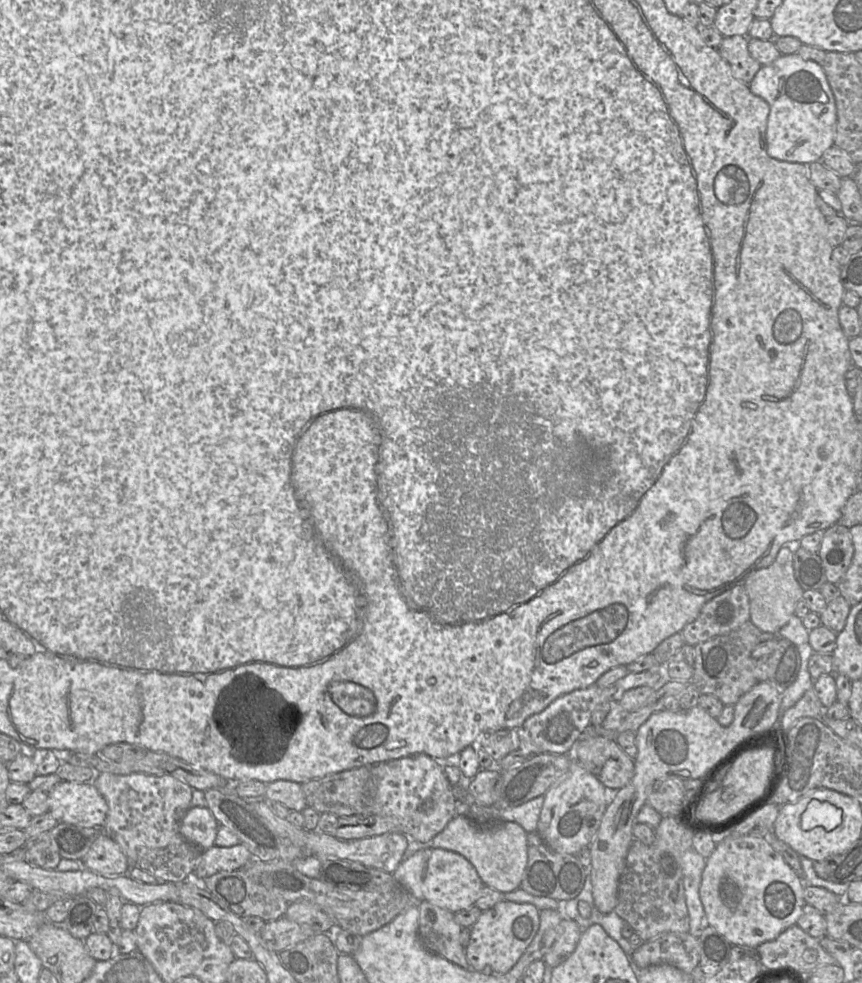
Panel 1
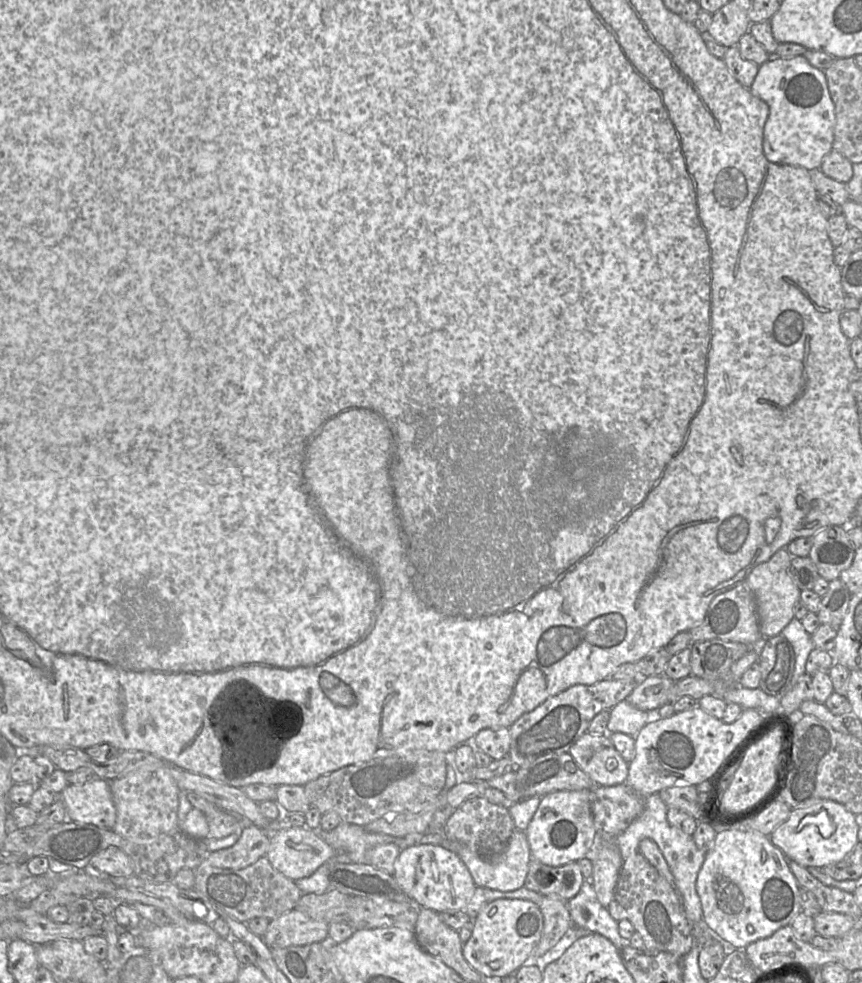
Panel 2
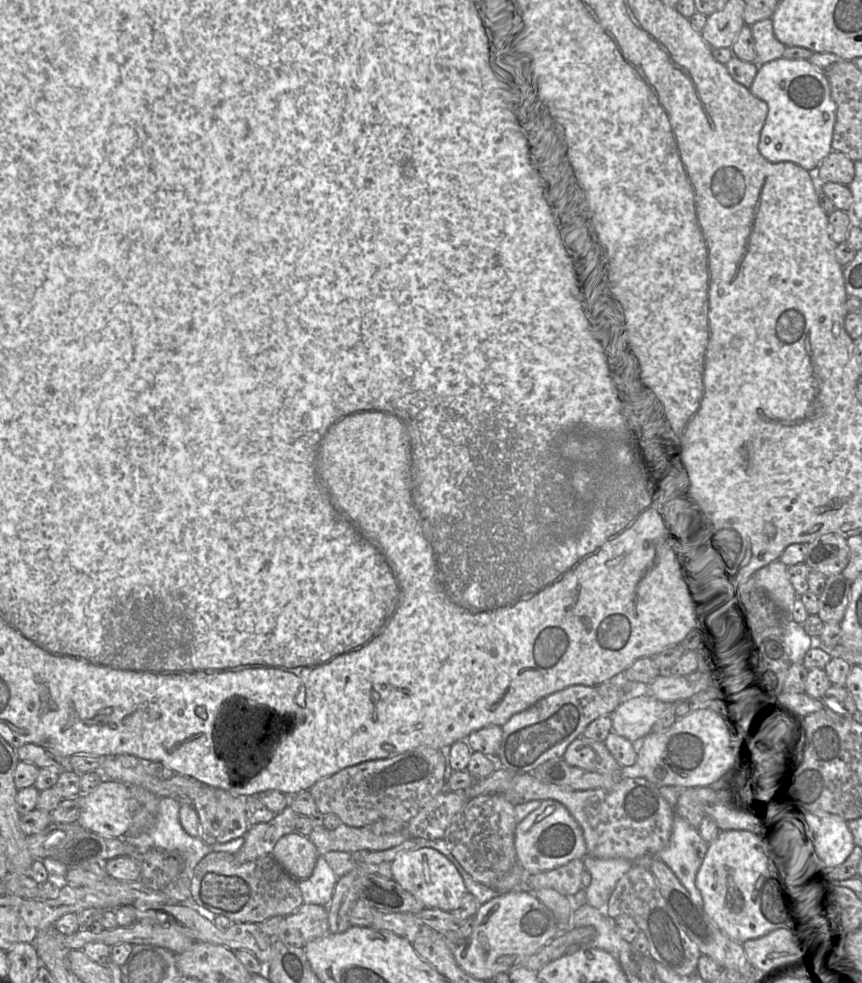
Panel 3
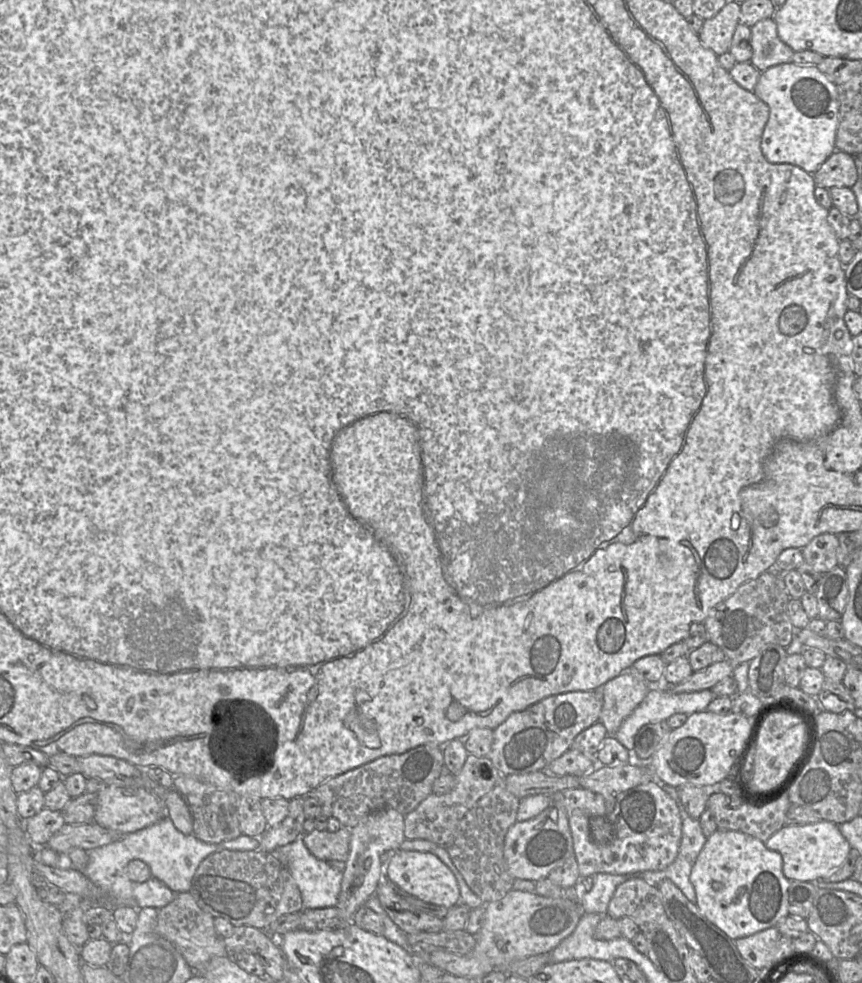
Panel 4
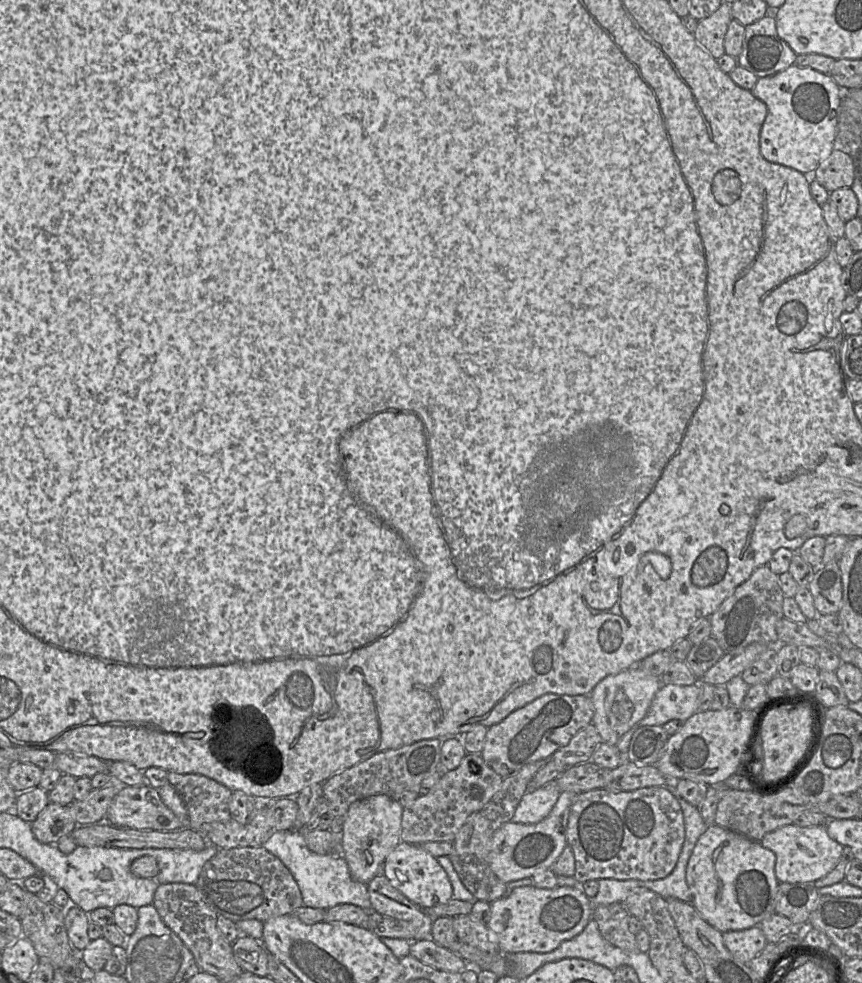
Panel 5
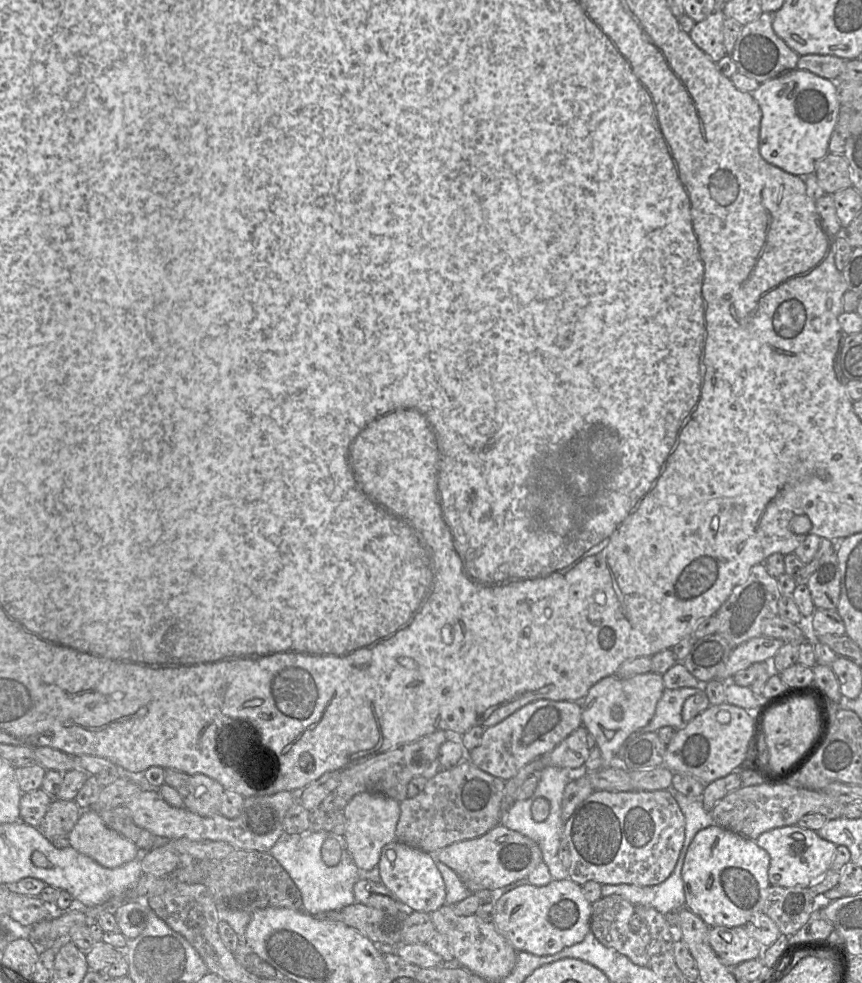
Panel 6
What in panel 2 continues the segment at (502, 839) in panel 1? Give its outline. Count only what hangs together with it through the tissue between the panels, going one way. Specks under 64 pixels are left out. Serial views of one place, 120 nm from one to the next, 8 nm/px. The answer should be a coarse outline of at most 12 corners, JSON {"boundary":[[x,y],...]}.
{"boundary":[[514,830],[499,856],[480,857],[444,836],[477,887],[524,886],[531,860],[527,836]]}

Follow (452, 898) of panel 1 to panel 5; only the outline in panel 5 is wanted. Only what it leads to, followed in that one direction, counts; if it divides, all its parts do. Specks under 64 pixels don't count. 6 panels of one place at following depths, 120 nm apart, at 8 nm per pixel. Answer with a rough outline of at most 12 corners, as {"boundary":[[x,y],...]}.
{"boundary":[[401,841],[382,874],[421,908],[453,895],[446,871],[421,844]]}

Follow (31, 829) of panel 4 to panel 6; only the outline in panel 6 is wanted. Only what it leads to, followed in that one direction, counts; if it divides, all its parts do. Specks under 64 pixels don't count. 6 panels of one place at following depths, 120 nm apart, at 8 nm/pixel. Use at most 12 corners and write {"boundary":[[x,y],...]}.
{"boundary":[[53,799],[38,829],[67,837],[81,812],[74,800]]}

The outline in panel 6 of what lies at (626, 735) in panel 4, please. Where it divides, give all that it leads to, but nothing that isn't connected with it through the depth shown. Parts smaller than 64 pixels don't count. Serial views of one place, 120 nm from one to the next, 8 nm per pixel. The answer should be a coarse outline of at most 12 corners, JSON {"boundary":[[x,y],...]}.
{"boundary":[[700,688],[664,690],[654,717],[633,732],[620,746],[624,759],[629,743],[637,736],[662,727],[685,727],[682,707]]}

